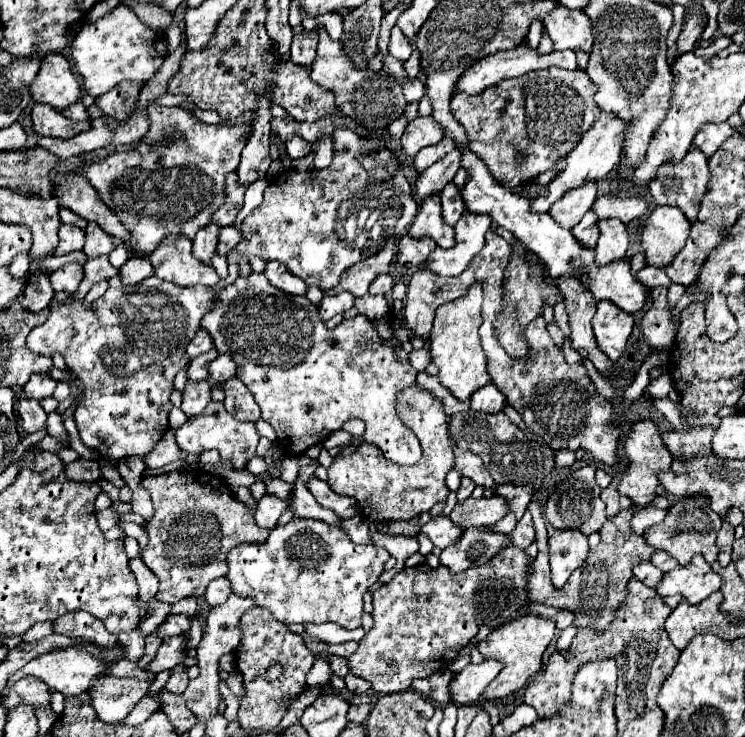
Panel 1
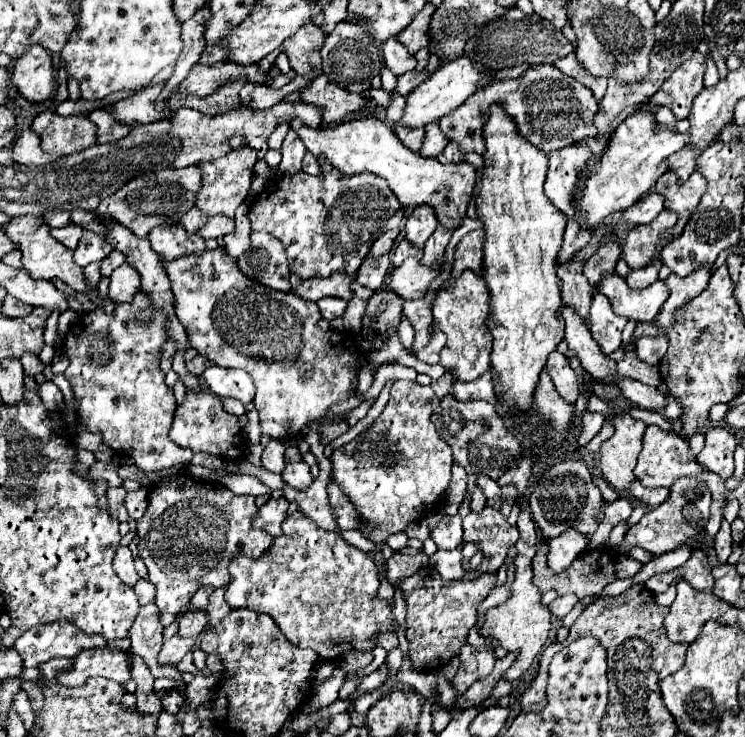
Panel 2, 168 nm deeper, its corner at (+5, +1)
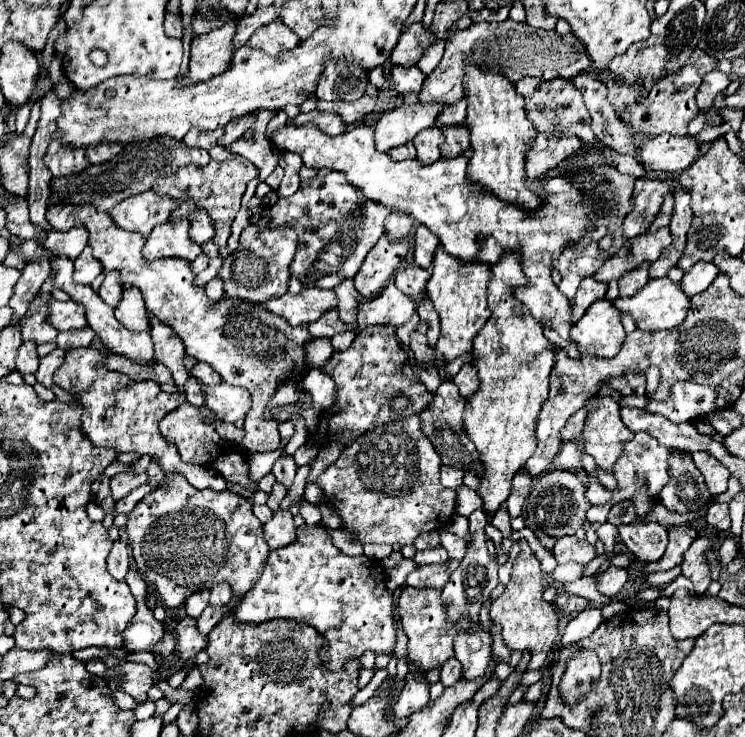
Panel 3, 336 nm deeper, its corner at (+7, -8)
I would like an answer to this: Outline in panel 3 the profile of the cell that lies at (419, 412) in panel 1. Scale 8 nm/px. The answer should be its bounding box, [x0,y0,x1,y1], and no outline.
[316,415,456,545]

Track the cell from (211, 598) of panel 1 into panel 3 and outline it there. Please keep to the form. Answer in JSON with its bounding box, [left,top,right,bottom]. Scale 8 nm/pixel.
[184,589,208,619]

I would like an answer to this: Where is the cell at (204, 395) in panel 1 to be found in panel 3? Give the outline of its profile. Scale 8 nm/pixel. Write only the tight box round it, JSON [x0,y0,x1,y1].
[152,319,188,387]

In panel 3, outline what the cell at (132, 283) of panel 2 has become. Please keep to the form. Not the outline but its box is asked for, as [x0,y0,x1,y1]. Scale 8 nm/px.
[116,291,150,331]

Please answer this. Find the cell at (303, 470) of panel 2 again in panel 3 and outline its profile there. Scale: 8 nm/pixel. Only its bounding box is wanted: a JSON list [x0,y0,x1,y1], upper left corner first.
[272,455,298,487]

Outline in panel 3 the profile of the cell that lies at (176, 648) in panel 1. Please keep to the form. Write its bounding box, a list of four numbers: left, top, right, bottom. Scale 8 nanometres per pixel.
[176,617,208,659]

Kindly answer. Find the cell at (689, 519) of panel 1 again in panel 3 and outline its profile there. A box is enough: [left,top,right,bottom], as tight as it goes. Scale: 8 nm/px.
[660,451,710,513]

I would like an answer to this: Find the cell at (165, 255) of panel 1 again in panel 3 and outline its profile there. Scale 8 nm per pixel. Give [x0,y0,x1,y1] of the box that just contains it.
[142,219,202,261]

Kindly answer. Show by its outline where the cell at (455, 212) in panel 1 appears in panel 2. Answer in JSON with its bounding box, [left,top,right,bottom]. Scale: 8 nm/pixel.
[422,224,452,262]

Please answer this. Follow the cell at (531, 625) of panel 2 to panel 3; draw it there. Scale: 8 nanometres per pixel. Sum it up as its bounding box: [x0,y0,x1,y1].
[490,541,558,669]

